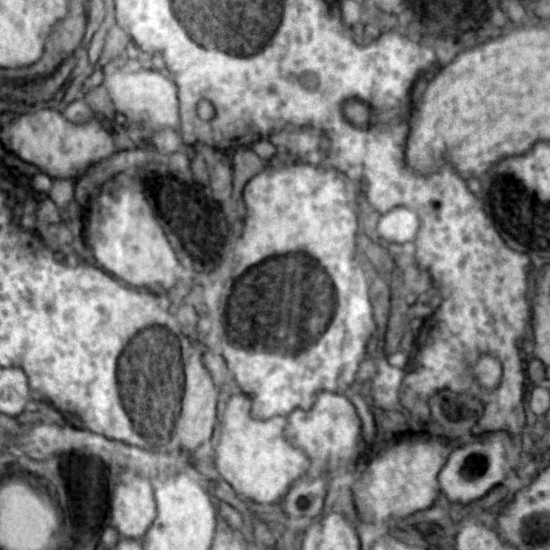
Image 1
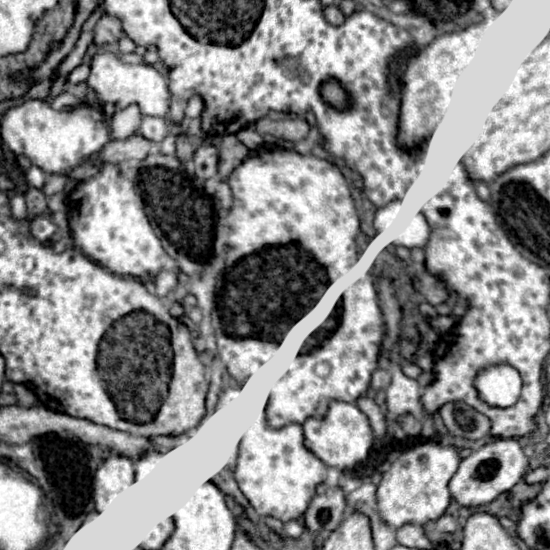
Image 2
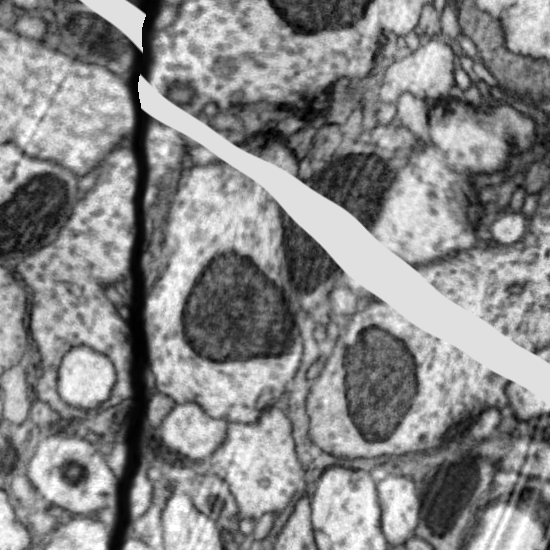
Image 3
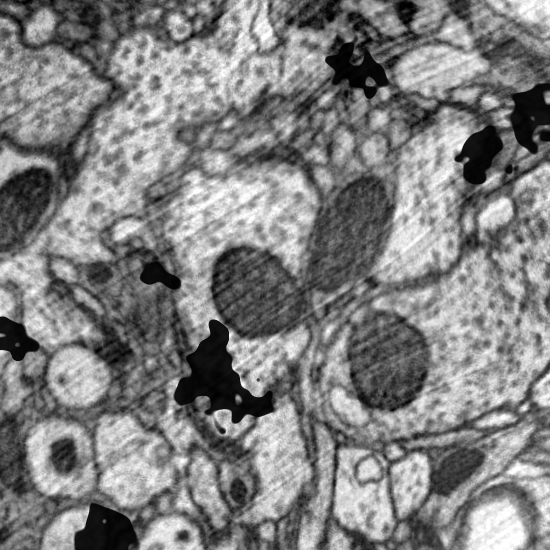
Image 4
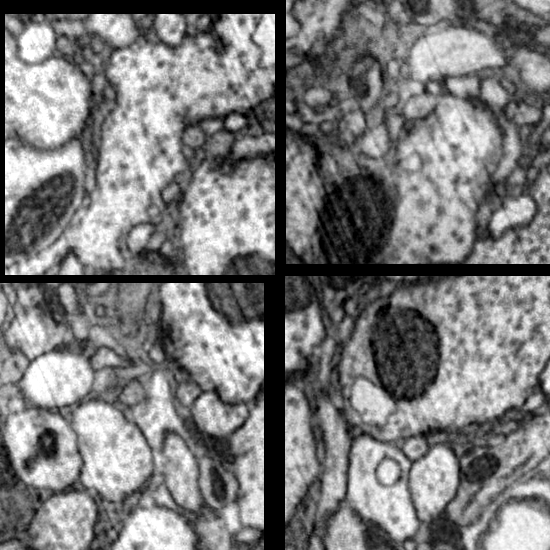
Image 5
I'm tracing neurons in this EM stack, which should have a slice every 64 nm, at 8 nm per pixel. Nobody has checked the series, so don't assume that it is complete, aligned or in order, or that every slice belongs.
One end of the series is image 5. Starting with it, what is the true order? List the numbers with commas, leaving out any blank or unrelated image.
5, 4, 3, 2, 1

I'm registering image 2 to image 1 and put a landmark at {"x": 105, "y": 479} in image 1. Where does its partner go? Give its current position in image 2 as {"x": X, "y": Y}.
{"x": 87, "y": 464}

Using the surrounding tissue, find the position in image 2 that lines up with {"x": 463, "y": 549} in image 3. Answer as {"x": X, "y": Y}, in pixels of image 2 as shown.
{"x": 53, "y": 522}

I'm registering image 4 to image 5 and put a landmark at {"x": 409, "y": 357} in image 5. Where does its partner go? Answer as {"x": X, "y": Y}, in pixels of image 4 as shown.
{"x": 390, "y": 361}

